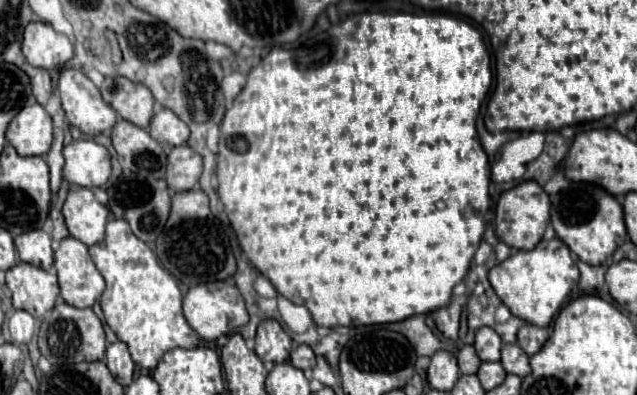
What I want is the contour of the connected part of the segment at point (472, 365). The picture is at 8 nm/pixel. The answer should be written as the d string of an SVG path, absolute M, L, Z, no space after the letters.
M463 346L459 352L457 352L457 362L459 362L459 370L461 374L475 374L481 366L481 360L479 356L475 354L473 346Z

